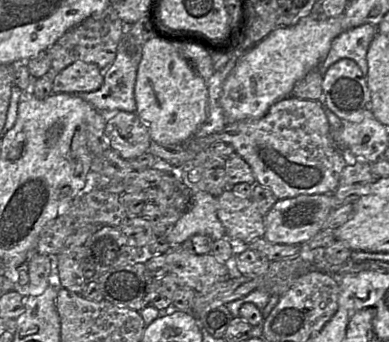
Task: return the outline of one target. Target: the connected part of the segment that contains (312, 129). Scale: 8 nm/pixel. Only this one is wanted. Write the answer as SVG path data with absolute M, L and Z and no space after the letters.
M289 96L273 104L258 120L228 123L219 132L177 144L185 145L192 160L217 141L232 145L234 152L251 167L256 184L270 189L278 200L299 195L333 194L347 165L344 151L333 139L324 105L318 100Z

